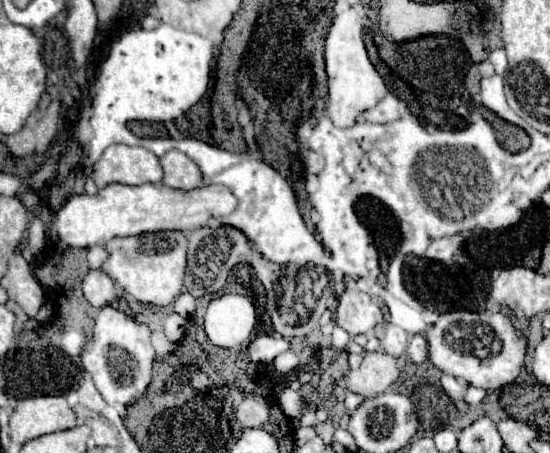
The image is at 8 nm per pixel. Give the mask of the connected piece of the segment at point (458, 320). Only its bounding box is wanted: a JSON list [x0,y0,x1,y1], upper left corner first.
[428,312,526,388]

